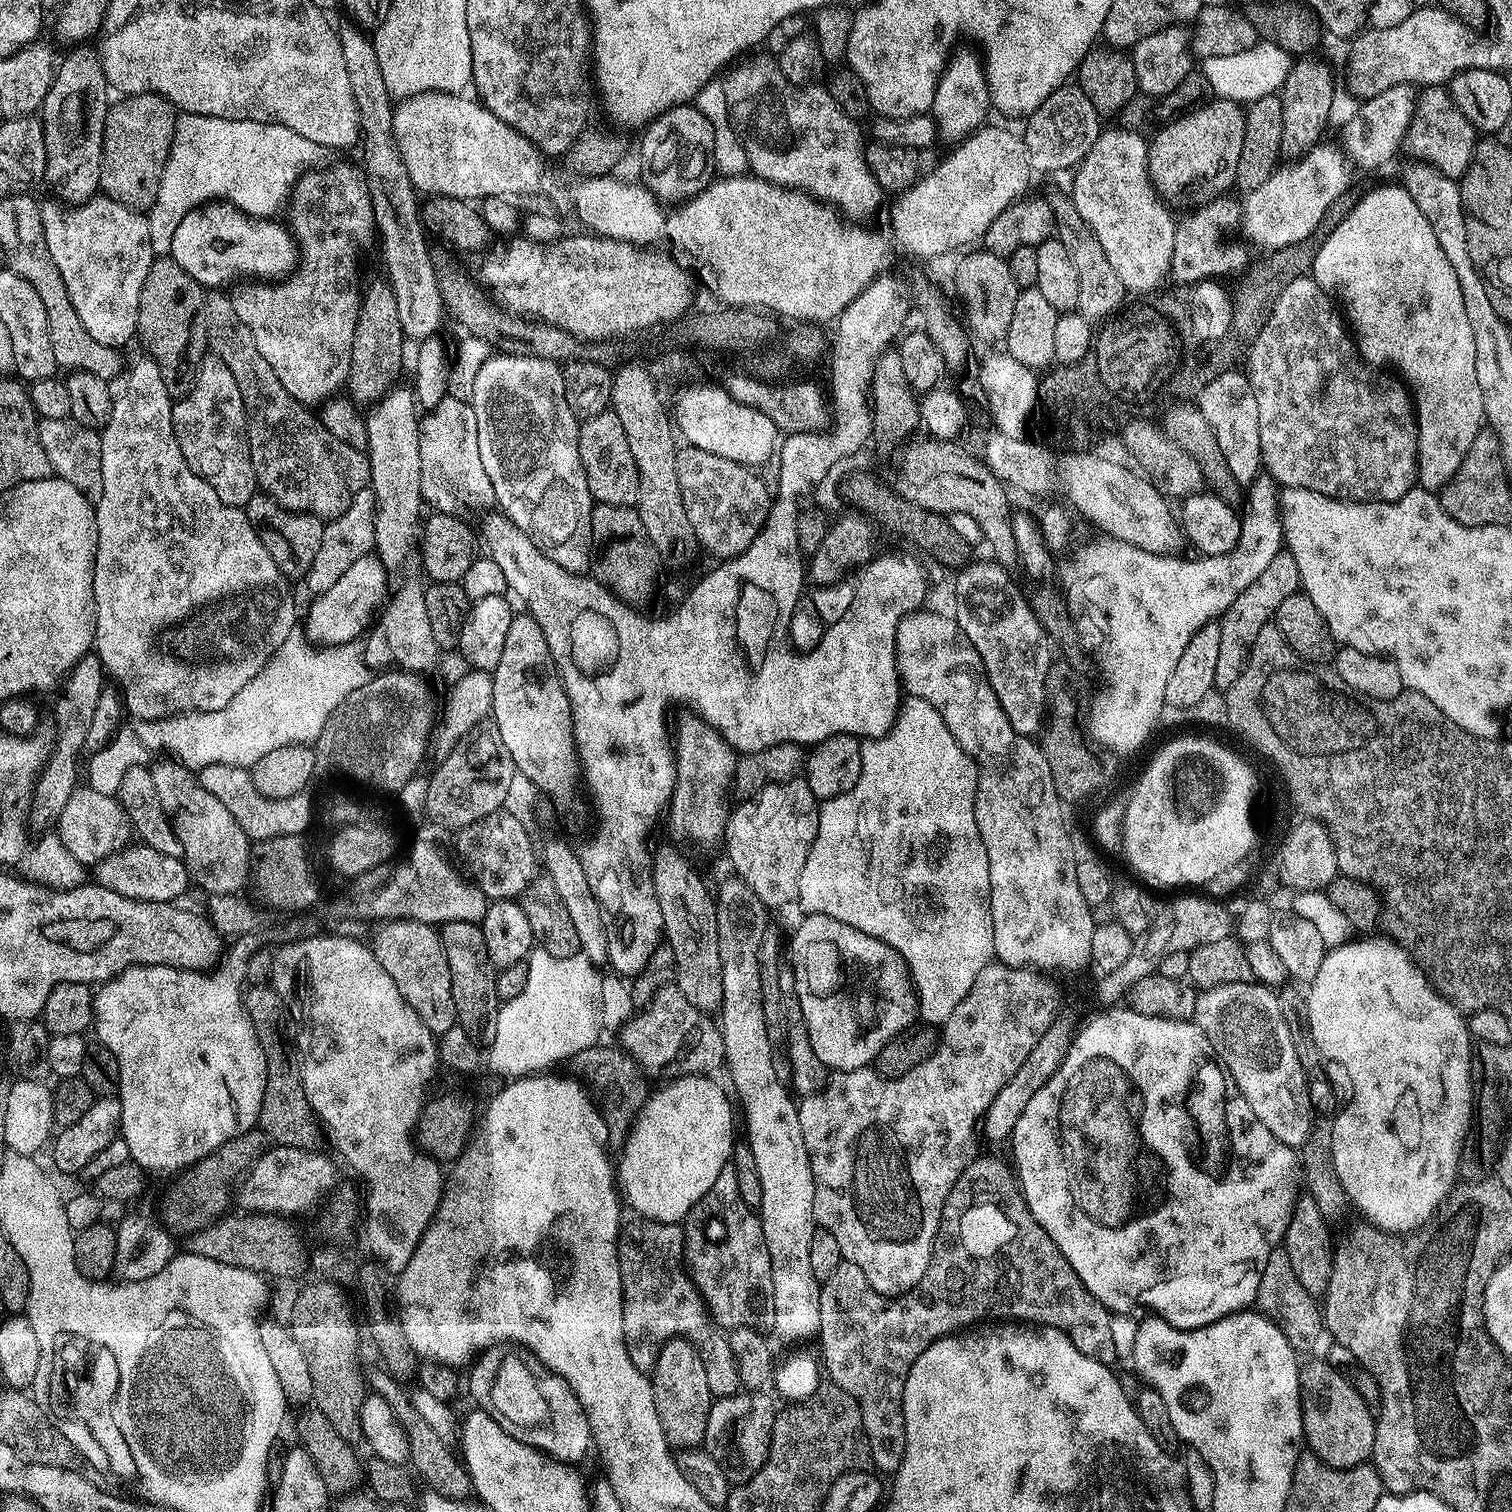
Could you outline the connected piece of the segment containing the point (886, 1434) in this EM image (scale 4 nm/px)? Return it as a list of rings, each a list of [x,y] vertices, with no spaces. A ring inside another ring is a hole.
[[[974,1158],[971,1160],[966,1166],[966,1170],[962,1170],[958,1182],[954,1182],[940,1215],[940,1225],[932,1243],[930,1266],[926,1266],[926,1274],[922,1274],[920,1281],[909,1292],[894,1297],[880,1295],[866,1282],[866,1274],[862,1274],[862,1270],[858,1270],[858,1266],[854,1266],[854,1262],[846,1259],[841,1260],[838,1270],[834,1270],[834,1274],[830,1274],[830,1278],[826,1278],[820,1285],[820,1335],[818,1343],[820,1343],[820,1352],[824,1355],[822,1368],[831,1383],[836,1384],[842,1390],[846,1390],[846,1394],[850,1394],[850,1398],[854,1398],[854,1402],[858,1402],[860,1413],[864,1419],[864,1433],[868,1435],[868,1445],[881,1474],[895,1474],[900,1469],[900,1463],[904,1457],[904,1451],[906,1450],[904,1387],[906,1386],[906,1378],[914,1366],[914,1362],[910,1362],[912,1354],[904,1354],[900,1350],[882,1350],[882,1340],[924,1340],[924,1344],[920,1344],[920,1346],[926,1346],[926,1340],[933,1344],[946,1336],[959,1333],[969,1326],[979,1325],[981,1322],[995,1320],[1000,1322],[1027,1322],[1046,1328],[1060,1328],[1067,1332],[1070,1342],[1074,1342],[1074,1346],[1078,1346],[1078,1350],[1082,1350],[1082,1354],[1086,1354],[1086,1358],[1094,1358],[1098,1362],[1109,1366],[1115,1365],[1114,1362],[1117,1363],[1118,1360],[1114,1350],[1114,1341],[1110,1334],[1110,1322],[1113,1313],[1109,1312],[1105,1304],[1098,1302],[1098,1298],[1094,1298],[1094,1294],[1090,1294],[1090,1290],[1086,1290],[1082,1278],[1078,1278],[1078,1274],[1074,1274],[1074,1266],[1070,1266],[1070,1262],[1066,1262],[1062,1250],[1058,1250],[1058,1246],[1054,1246],[1050,1234],[1046,1234],[1046,1230],[1042,1230],[1042,1226],[1038,1226],[1038,1222],[1032,1217],[1030,1210],[1026,1206],[1024,1194],[1021,1192],[1020,1185],[1009,1165],[1007,1163],[1004,1165],[1000,1160],[980,1159]]]

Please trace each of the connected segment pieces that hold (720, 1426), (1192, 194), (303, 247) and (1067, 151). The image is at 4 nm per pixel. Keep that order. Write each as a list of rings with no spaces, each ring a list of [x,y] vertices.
[[[741,1390],[713,1399],[706,1422],[704,1444],[708,1446],[717,1444],[714,1457],[724,1468],[725,1477],[733,1485],[744,1484],[750,1478],[754,1478],[754,1474],[762,1470],[768,1457],[778,1408],[777,1405],[772,1405],[771,1398],[763,1396],[764,1394],[760,1390]]]
[[[1212,98],[1177,116],[1163,128],[1156,129],[1148,146],[1148,177],[1156,187],[1157,195],[1169,209],[1195,210],[1233,191],[1238,174],[1238,157],[1242,154],[1244,113],[1245,109],[1232,100]]]
[[[328,164],[325,168],[315,168],[305,171],[292,185],[286,204],[286,224],[298,249],[295,267],[290,274],[275,282],[244,284],[234,289],[230,296],[234,314],[238,314],[238,318],[246,322],[246,330],[254,334],[254,343],[262,353],[262,358],[270,362],[274,374],[278,374],[278,382],[286,386],[286,394],[309,406],[319,405],[345,387],[362,299],[360,248],[368,248],[371,244],[373,247],[378,236],[374,206],[370,202],[370,186],[363,167]]]
[[[1065,86],[1054,90],[1038,110],[1027,117],[1028,124],[1022,131],[1028,161],[1033,173],[1058,172],[1075,169],[1086,158],[1090,146],[1100,137],[1102,117],[1094,110],[1090,98],[1078,86]]]

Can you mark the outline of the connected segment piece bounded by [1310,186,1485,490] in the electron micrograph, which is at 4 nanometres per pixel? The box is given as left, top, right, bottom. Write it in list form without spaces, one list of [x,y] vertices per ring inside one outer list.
[[[1402,186],[1396,188],[1376,188],[1373,192],[1364,192],[1360,201],[1342,218],[1340,225],[1325,240],[1322,240],[1322,250],[1318,250],[1318,258],[1314,258],[1310,273],[1322,290],[1331,294],[1342,305],[1343,315],[1350,325],[1350,331],[1355,339],[1360,355],[1370,364],[1383,366],[1385,369],[1395,369],[1406,381],[1416,406],[1416,415],[1420,425],[1418,457],[1419,487],[1429,490],[1443,488],[1450,478],[1454,478],[1454,470],[1462,466],[1462,458],[1466,458],[1466,450],[1470,450],[1470,442],[1478,435],[1485,423],[1484,407],[1482,406],[1482,390],[1478,390],[1478,374],[1474,374],[1474,330],[1470,330],[1470,318],[1466,318],[1466,305],[1462,302],[1462,286],[1458,286],[1458,274],[1454,274],[1454,266],[1450,266],[1446,254],[1442,254],[1442,246],[1438,246],[1438,238],[1434,238],[1434,230],[1430,222],[1426,222],[1426,214],[1418,210],[1418,202],[1410,198],[1410,194]]]

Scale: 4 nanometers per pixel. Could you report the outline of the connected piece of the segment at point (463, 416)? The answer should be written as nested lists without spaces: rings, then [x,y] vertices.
[[[438,406],[427,411],[421,419],[419,444],[426,448],[427,462],[420,464],[419,478],[421,499],[427,505],[432,504],[435,511],[455,513],[460,504],[471,500],[488,505],[495,501],[478,453],[477,424],[472,424],[472,432],[468,432],[468,412],[440,412]]]

